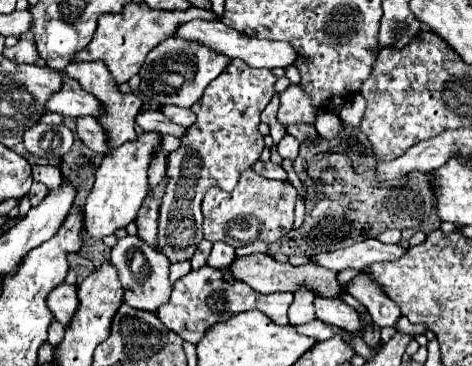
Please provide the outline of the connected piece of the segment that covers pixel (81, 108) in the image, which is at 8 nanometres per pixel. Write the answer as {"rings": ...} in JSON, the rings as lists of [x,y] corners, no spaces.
{"rings":[[[65,72],[63,74],[63,88],[55,92],[49,102],[45,104],[49,112],[59,112],[63,116],[93,116],[99,118],[103,114],[103,106],[95,96],[85,92],[73,78],[69,78]]]}

